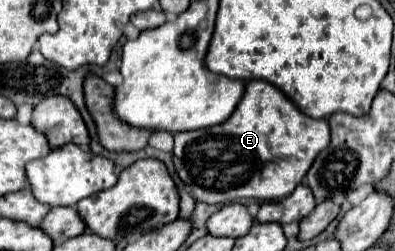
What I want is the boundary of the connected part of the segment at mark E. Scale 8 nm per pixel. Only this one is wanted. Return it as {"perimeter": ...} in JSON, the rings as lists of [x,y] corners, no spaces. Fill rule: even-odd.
{"perimeter":[[[249,81],[245,85],[245,95],[239,101],[233,115],[211,129],[197,129],[175,133],[175,167],[189,189],[189,193],[203,203],[221,205],[237,199],[265,199],[279,201],[293,193],[309,171],[313,159],[329,145],[329,123],[325,119],[313,119],[299,113],[299,109],[267,81]]]}

